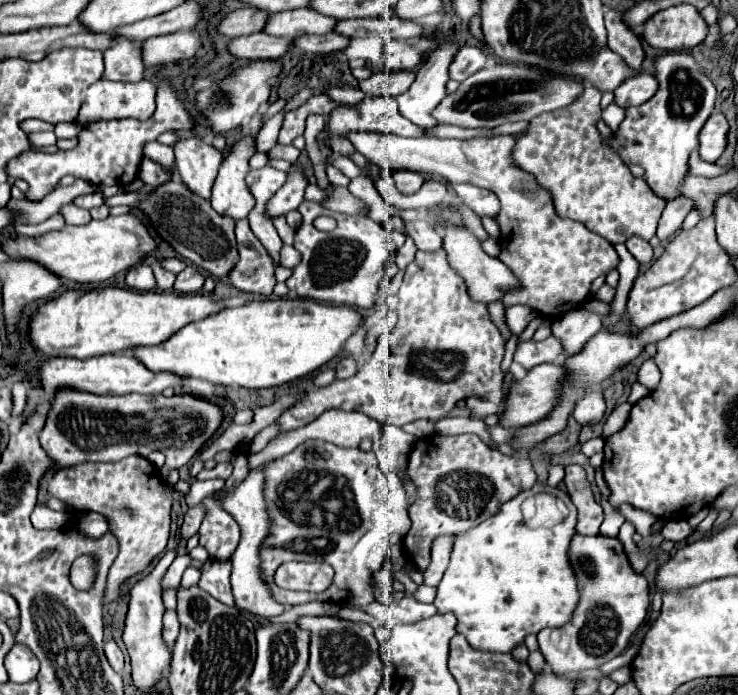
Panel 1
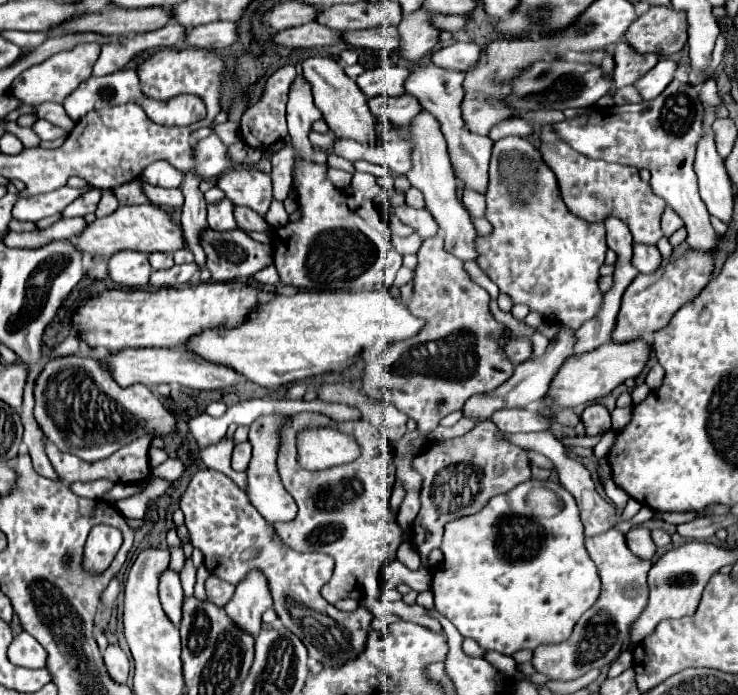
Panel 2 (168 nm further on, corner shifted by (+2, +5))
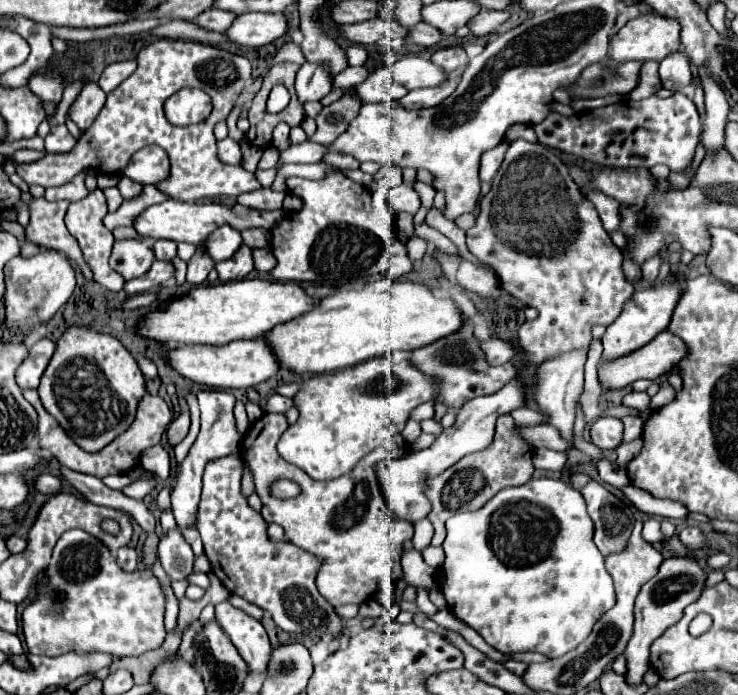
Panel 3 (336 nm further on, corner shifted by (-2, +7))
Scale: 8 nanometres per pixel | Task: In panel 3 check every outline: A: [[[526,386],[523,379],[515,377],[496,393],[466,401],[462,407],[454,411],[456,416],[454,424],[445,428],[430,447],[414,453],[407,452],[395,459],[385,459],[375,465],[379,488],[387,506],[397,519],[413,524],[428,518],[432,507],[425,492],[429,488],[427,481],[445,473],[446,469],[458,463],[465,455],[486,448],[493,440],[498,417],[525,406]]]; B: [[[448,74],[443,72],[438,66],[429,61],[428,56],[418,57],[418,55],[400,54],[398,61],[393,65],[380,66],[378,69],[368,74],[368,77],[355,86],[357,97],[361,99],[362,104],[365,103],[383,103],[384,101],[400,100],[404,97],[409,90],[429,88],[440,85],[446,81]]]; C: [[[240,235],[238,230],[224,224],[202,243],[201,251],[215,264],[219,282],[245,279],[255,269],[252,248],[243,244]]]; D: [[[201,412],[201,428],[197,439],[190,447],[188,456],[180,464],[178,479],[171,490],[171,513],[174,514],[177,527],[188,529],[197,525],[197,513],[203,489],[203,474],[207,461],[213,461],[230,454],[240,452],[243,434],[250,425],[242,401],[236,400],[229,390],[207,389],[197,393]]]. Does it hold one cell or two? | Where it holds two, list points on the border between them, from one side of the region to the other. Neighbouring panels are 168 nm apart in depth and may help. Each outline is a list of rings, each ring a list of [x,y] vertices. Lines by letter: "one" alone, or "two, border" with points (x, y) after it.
A: one
B: two, border (391, 66), (390, 75), (408, 90)
C: two, border (242, 243), (229, 259), (215, 264)
D: two, border (237, 400), (233, 404), (232, 411), (236, 428), (242, 434)

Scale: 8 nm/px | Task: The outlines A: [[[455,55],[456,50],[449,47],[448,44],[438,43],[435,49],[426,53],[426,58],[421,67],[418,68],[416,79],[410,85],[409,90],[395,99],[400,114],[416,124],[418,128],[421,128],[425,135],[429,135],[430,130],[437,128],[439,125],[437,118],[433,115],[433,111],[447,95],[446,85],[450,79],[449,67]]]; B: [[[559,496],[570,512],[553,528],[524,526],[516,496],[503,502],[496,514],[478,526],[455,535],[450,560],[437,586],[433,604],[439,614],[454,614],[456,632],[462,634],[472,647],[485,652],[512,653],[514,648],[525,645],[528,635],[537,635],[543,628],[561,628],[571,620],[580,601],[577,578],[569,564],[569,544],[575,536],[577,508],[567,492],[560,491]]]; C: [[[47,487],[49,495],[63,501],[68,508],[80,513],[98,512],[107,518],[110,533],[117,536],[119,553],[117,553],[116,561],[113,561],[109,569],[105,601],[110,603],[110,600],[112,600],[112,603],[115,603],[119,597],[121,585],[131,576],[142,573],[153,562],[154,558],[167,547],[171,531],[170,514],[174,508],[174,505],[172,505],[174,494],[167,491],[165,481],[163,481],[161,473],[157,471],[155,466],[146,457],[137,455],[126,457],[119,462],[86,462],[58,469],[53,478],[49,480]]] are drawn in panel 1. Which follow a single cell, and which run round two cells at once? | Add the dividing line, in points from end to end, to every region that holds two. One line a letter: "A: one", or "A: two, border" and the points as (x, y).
A: one
B: one
C: one

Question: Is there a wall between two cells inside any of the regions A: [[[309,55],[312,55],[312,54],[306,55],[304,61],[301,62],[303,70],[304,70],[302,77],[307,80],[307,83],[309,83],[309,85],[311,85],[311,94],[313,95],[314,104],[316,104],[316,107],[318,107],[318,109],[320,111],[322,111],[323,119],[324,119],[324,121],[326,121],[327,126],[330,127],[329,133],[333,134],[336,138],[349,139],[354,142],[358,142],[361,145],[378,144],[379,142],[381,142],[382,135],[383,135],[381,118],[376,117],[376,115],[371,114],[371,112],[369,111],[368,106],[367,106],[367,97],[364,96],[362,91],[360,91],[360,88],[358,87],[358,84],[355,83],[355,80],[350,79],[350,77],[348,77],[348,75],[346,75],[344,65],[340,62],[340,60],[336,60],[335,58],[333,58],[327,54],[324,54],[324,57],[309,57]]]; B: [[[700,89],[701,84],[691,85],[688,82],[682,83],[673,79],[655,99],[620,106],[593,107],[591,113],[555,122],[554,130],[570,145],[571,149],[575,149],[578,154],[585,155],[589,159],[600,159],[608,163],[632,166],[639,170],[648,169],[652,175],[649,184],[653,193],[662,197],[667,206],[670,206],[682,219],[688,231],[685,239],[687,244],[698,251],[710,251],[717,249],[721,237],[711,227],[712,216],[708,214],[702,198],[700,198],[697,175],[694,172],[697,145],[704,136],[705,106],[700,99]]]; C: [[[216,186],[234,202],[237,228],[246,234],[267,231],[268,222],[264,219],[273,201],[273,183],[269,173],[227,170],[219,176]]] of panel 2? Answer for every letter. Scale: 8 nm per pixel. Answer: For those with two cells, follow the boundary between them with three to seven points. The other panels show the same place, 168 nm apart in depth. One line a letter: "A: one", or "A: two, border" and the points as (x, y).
A: one
B: one
C: two, border (235, 206), (247, 206), (263, 219)

